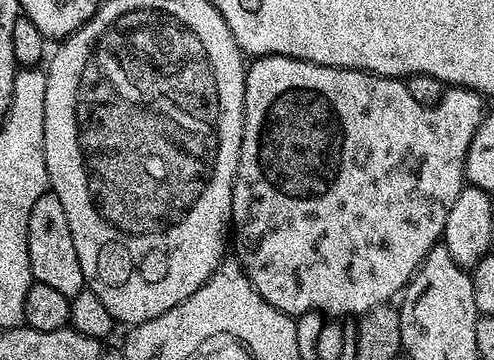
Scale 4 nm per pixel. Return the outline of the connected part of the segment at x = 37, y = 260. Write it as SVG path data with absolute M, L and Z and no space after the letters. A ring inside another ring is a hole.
M53 193L37 197L37 205L33 205L29 217L27 244L31 277L34 282L50 285L69 300L85 290L81 265L77 261L77 249L73 249L69 217L65 217L65 209L61 209L61 201Z

